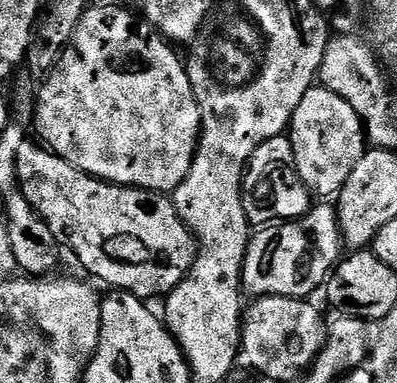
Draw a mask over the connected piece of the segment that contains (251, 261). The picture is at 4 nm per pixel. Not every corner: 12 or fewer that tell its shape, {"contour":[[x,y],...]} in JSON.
{"contour":[[335,207],[248,241],[249,297],[311,297],[342,259]]}

